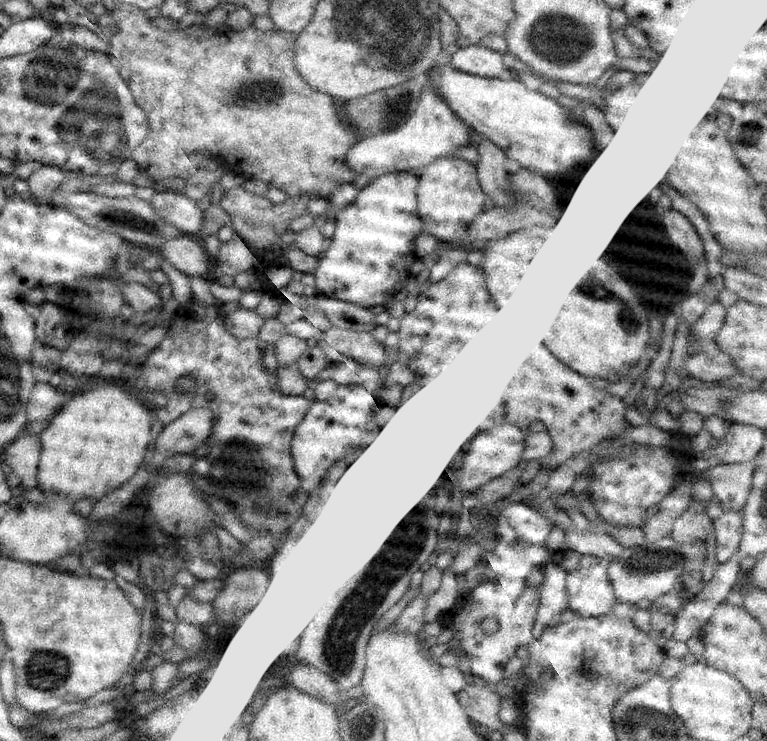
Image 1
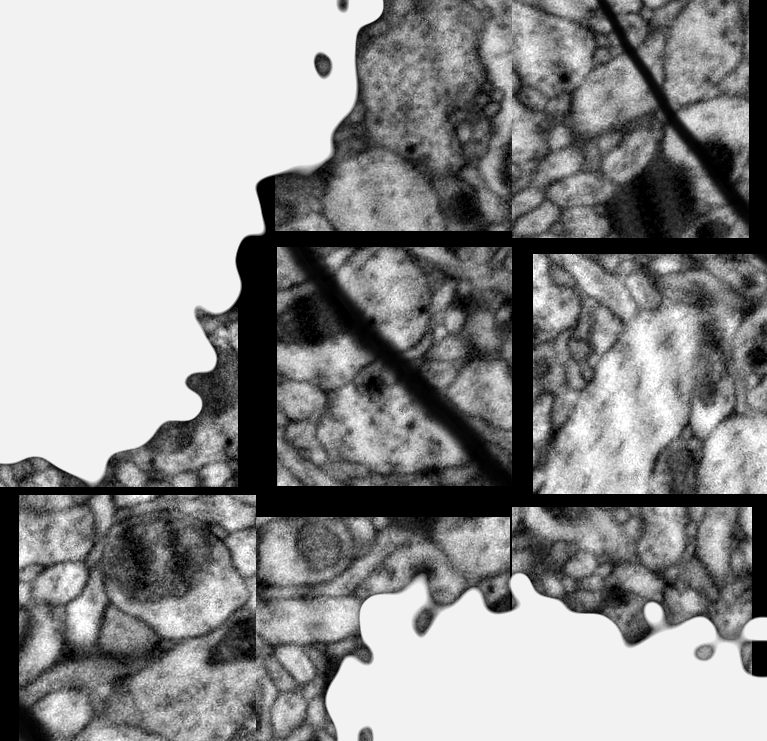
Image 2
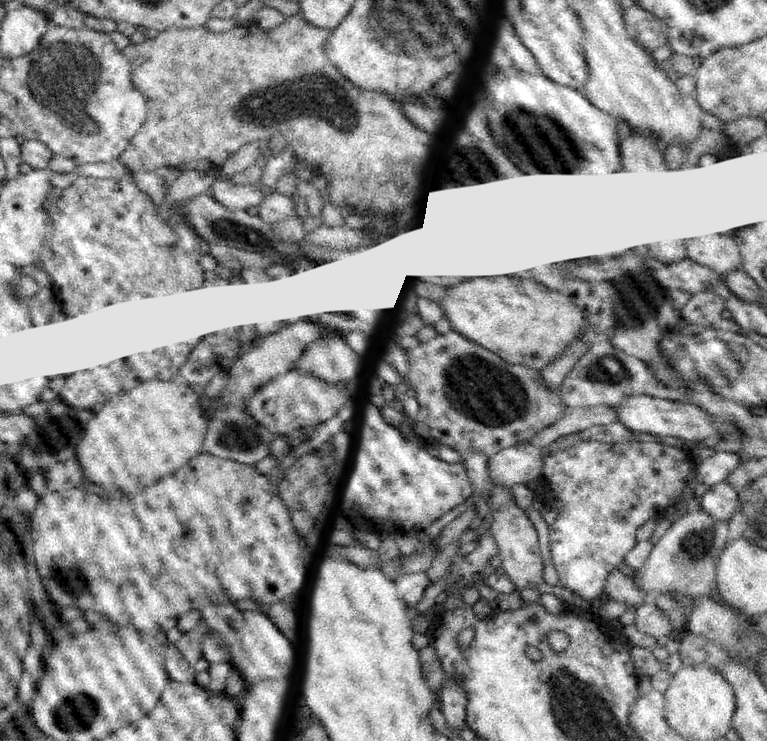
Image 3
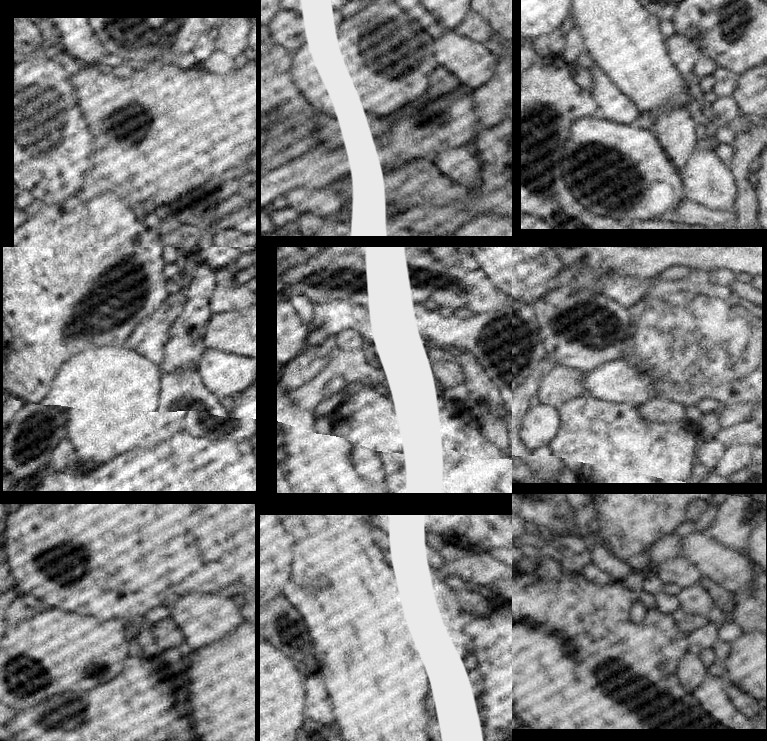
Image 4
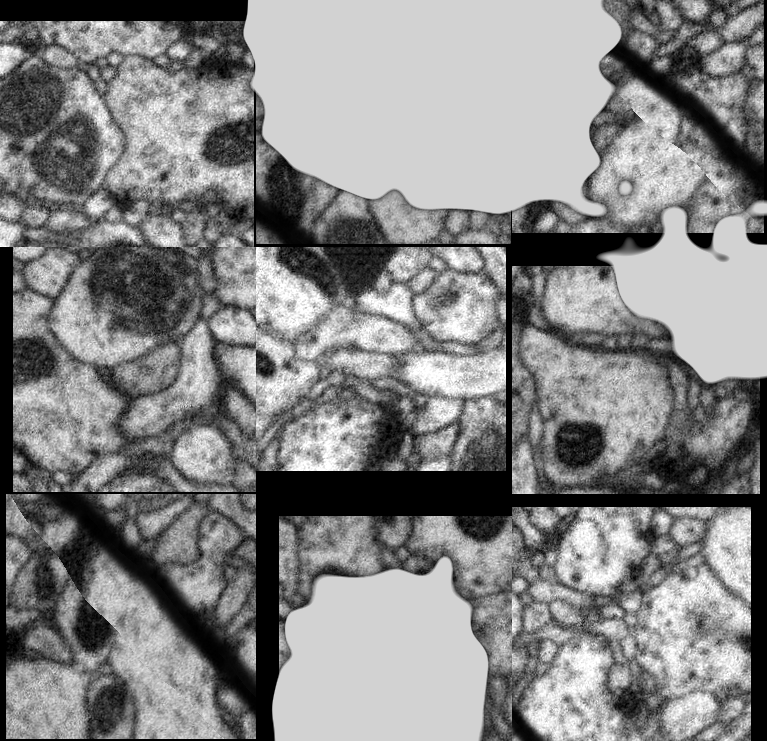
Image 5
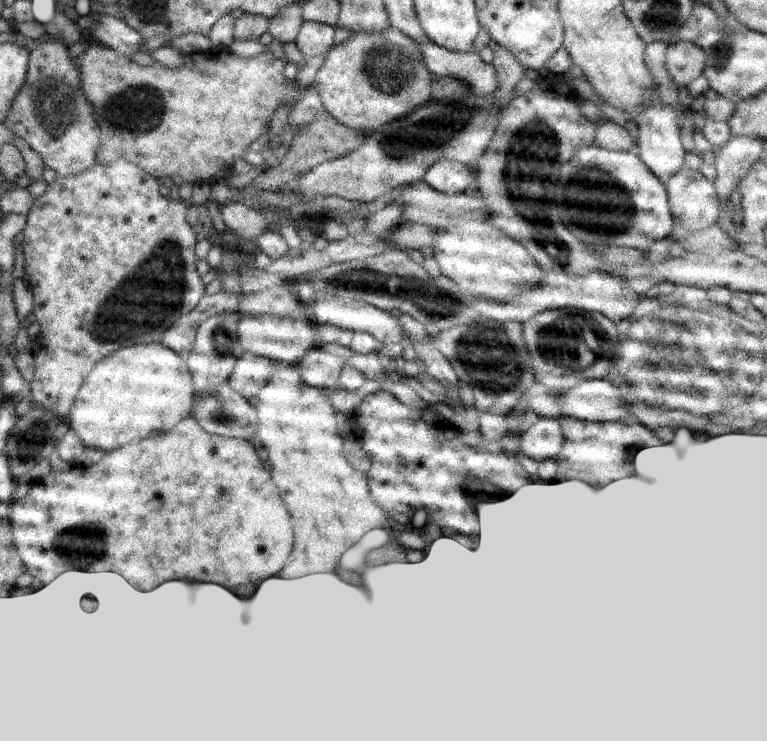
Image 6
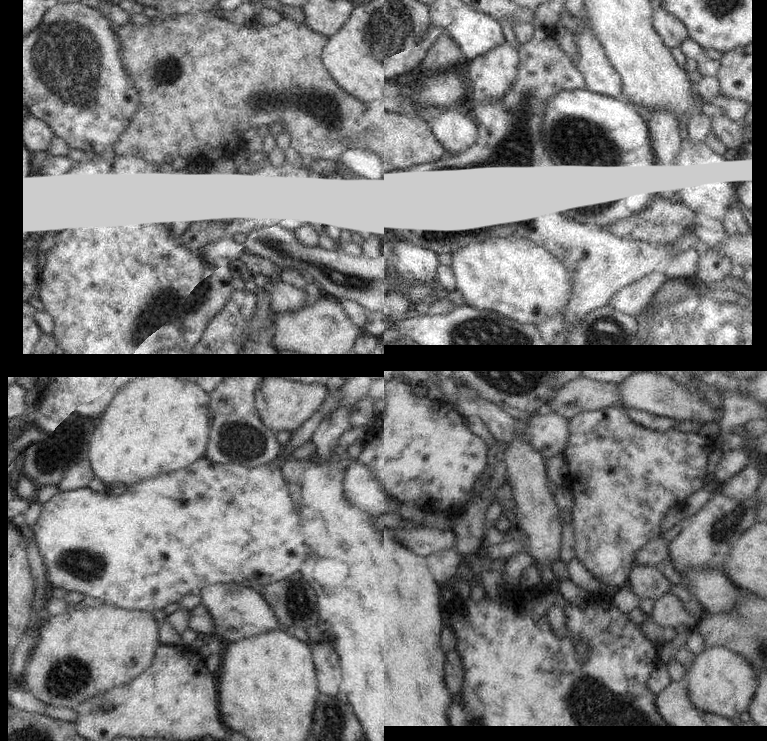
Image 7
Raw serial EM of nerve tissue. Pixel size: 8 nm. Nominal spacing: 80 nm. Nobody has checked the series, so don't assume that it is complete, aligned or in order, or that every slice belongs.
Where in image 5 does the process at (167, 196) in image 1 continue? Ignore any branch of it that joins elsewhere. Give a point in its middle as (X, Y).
(159, 232)

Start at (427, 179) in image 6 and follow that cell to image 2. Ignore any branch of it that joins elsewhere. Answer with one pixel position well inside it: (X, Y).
(66, 712)

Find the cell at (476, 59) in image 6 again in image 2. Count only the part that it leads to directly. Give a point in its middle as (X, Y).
(57, 585)

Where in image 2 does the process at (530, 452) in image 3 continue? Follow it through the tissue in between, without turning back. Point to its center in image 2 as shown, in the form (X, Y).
(301, 401)

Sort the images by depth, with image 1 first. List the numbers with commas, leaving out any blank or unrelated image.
1, 5, 2, 3, 7, 4, 6

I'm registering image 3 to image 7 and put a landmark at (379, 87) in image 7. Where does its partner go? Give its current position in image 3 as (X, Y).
(389, 76)

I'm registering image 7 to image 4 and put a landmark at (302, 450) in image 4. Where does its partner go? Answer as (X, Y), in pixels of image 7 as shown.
(310, 471)

